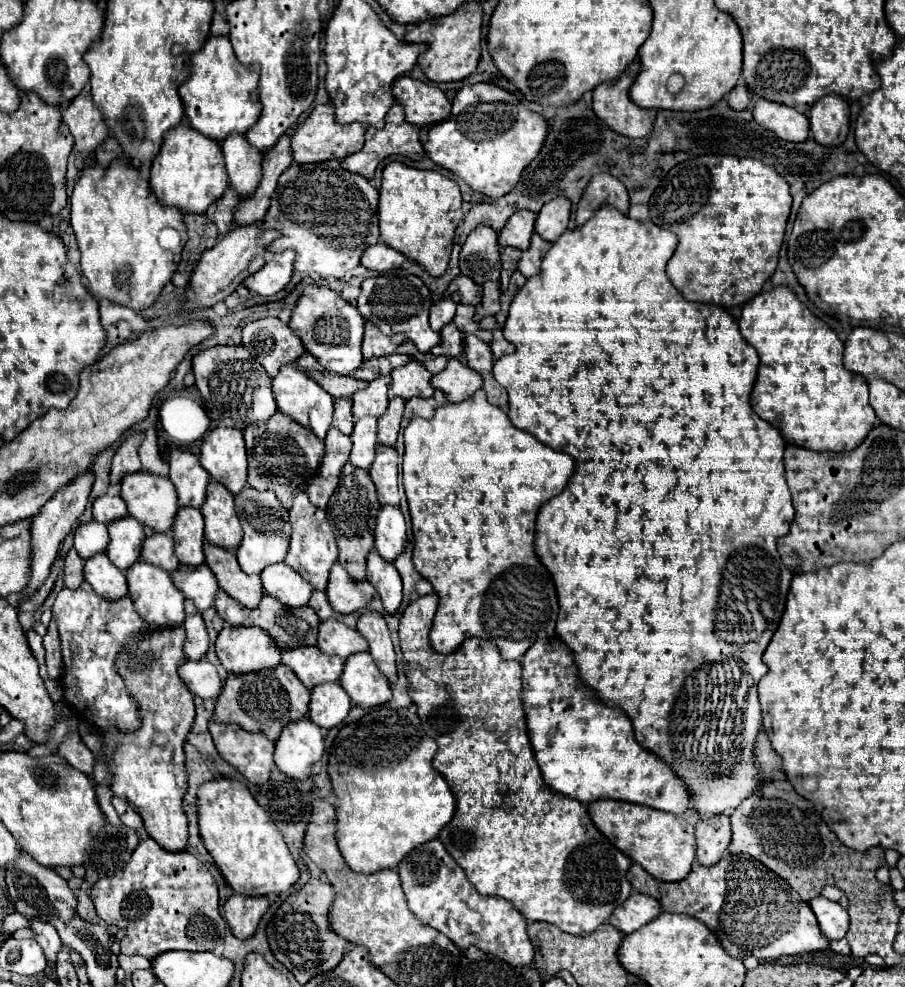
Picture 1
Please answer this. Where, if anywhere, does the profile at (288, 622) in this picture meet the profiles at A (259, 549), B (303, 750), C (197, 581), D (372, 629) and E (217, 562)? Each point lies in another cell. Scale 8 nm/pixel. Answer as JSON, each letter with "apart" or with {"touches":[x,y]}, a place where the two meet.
{"A":"apart","B":"apart","C":{"touches":[215,598]},"D":"apart","E":{"touches":[241,603]}}

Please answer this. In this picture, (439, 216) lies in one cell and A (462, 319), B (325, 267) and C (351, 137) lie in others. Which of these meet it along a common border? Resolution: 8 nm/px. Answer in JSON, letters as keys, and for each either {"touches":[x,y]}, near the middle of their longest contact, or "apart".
{"A":"apart","B":{"touches":[378,216]},"C":"apart"}

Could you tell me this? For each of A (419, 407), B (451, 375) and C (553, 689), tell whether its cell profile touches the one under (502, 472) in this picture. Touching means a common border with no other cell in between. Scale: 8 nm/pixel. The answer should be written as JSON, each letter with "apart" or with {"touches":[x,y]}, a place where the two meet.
{"A":{"touches":[432,416]},"B":{"touches":[464,399]},"C":{"touches":[534,642]}}

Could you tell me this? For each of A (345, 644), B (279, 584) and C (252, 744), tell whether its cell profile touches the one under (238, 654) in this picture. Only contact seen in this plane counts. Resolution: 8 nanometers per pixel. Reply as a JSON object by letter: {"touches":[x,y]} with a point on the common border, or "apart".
{"A":"apart","B":"apart","C":"apart"}

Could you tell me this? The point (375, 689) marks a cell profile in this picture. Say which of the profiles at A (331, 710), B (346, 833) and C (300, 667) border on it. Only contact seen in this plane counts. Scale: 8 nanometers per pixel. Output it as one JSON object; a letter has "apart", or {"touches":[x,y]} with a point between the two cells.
{"A":{"touches":[345,692]},"B":{"touches":[376,706]},"C":{"touches":[342,672]}}

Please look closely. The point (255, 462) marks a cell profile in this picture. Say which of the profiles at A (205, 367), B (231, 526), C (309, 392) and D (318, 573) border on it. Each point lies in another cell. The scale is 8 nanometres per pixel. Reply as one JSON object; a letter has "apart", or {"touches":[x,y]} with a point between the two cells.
{"A":{"touches":[260,422]},"B":"apart","C":{"touches":[300,425]},"D":{"touches":[295,497]}}

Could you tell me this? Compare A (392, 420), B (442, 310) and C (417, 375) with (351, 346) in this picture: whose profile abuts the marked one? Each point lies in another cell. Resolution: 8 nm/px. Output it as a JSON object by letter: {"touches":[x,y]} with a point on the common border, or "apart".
{"A":"apart","B":"apart","C":"apart"}

